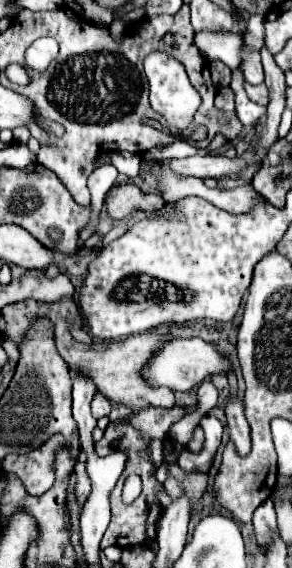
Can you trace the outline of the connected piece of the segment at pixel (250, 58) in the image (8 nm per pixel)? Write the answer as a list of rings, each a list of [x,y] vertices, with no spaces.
[[[243,43],[243,49],[241,49],[241,65],[239,65],[239,69],[243,69],[243,75],[245,75],[247,83],[251,83],[251,85],[263,83],[263,67],[261,67],[259,51],[247,49],[245,43]]]

